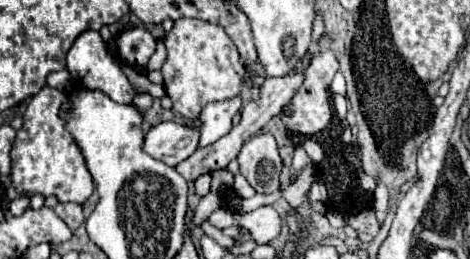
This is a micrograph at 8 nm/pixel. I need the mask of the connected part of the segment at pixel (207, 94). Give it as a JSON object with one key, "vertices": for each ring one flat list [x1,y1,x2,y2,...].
{"vertices":[[195,17,177,19,173,29,165,35,165,47,167,57,161,67,165,91,173,101,173,111,187,121,195,121,197,113,201,113,209,101,229,101,229,97,241,95,247,69,241,65,237,47,229,41,229,35,221,25]]}

